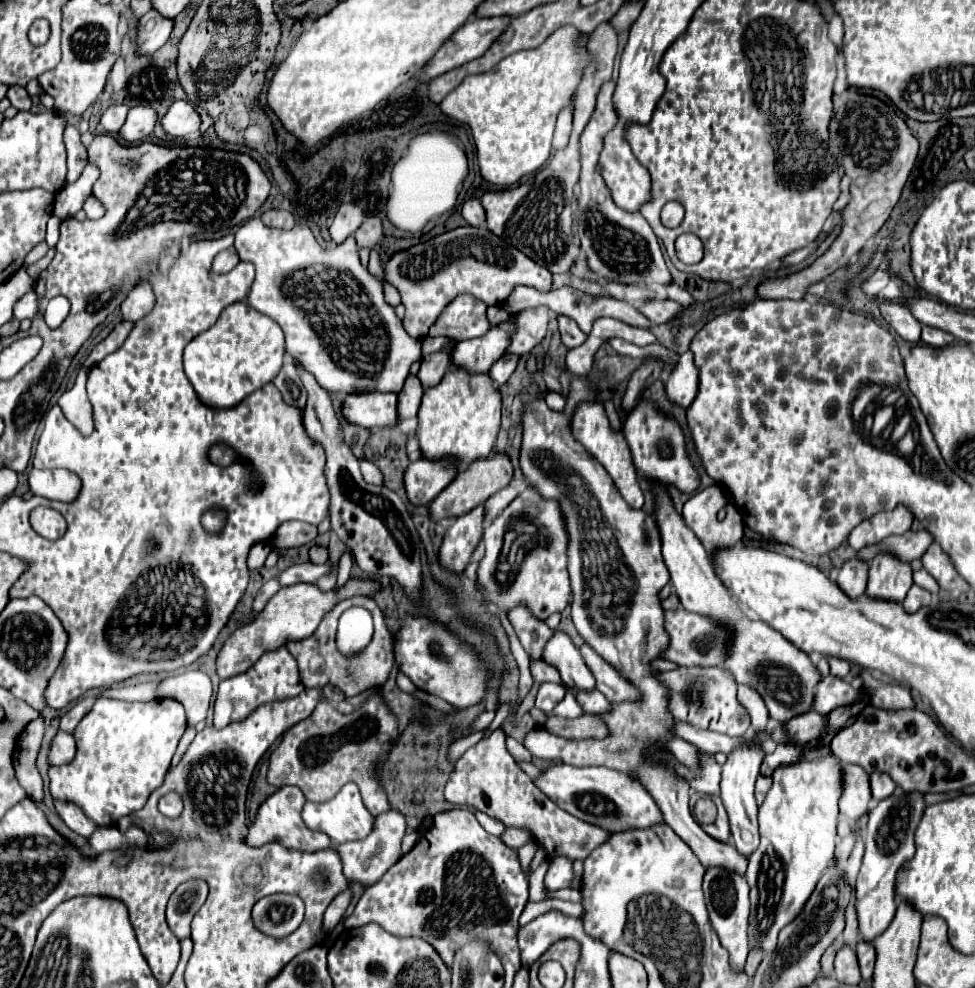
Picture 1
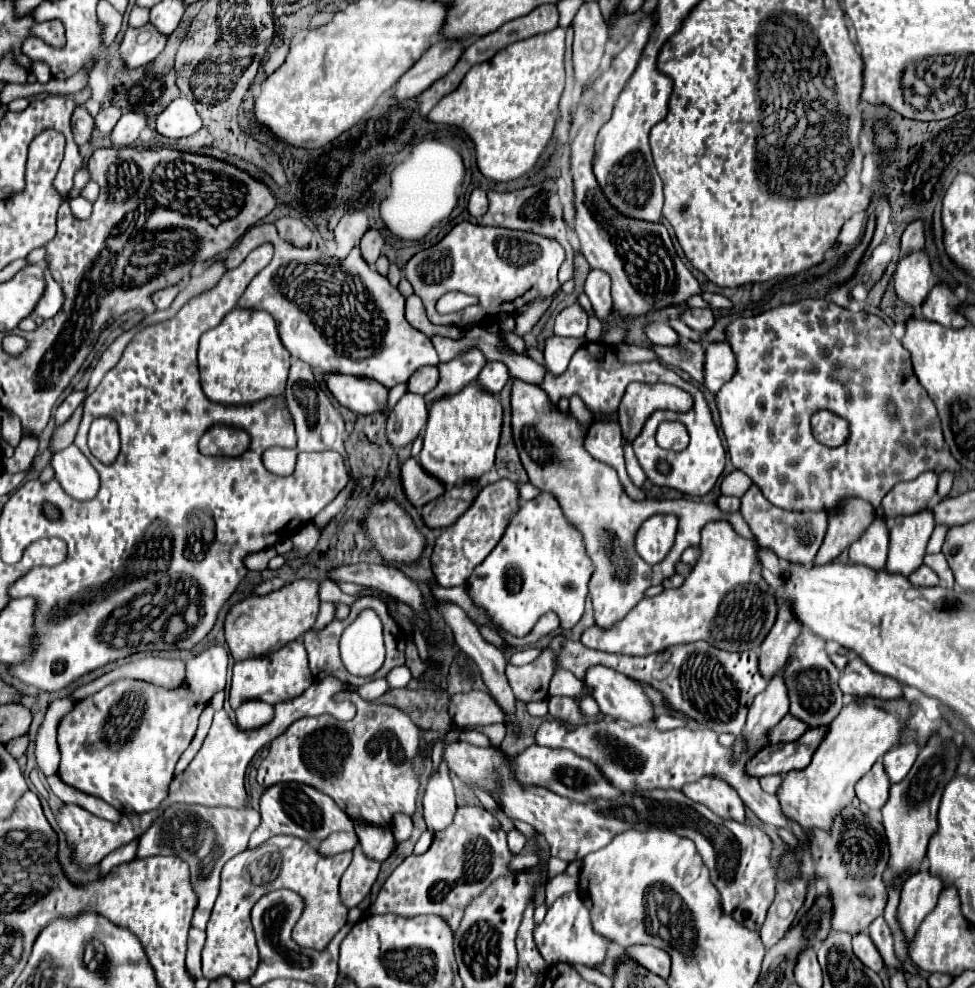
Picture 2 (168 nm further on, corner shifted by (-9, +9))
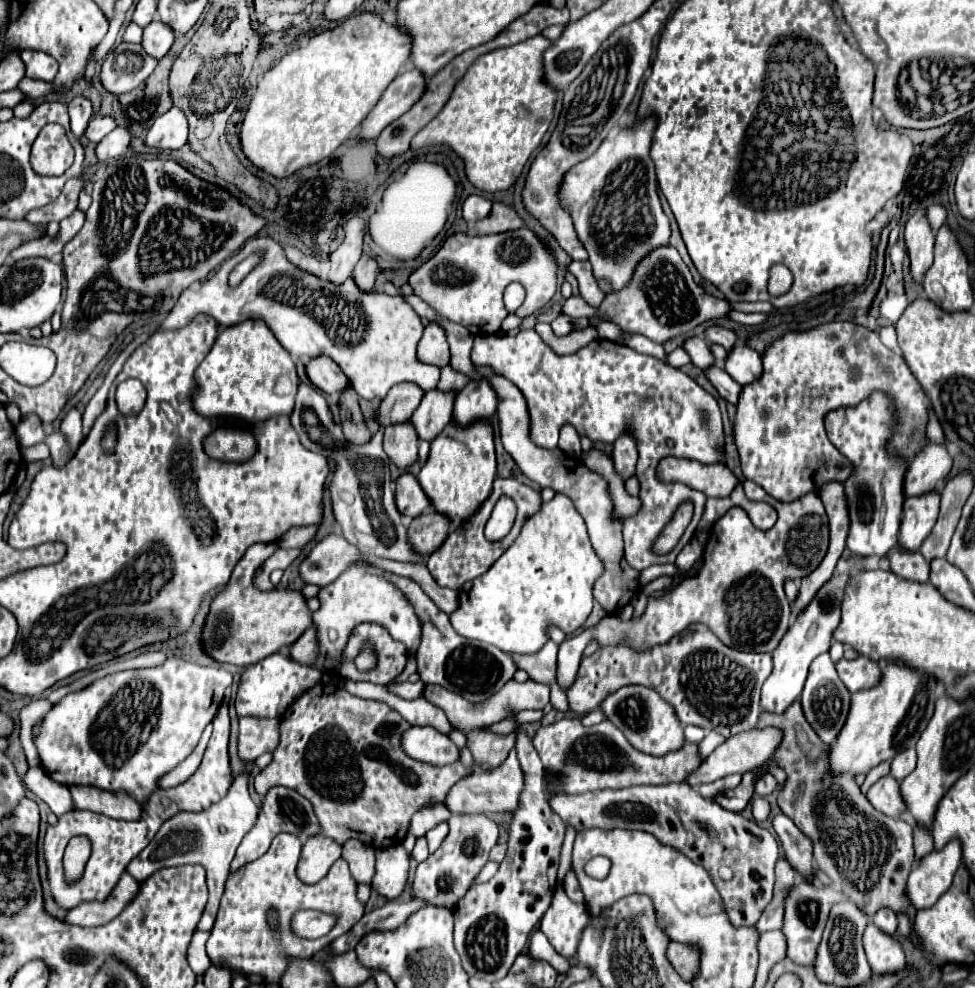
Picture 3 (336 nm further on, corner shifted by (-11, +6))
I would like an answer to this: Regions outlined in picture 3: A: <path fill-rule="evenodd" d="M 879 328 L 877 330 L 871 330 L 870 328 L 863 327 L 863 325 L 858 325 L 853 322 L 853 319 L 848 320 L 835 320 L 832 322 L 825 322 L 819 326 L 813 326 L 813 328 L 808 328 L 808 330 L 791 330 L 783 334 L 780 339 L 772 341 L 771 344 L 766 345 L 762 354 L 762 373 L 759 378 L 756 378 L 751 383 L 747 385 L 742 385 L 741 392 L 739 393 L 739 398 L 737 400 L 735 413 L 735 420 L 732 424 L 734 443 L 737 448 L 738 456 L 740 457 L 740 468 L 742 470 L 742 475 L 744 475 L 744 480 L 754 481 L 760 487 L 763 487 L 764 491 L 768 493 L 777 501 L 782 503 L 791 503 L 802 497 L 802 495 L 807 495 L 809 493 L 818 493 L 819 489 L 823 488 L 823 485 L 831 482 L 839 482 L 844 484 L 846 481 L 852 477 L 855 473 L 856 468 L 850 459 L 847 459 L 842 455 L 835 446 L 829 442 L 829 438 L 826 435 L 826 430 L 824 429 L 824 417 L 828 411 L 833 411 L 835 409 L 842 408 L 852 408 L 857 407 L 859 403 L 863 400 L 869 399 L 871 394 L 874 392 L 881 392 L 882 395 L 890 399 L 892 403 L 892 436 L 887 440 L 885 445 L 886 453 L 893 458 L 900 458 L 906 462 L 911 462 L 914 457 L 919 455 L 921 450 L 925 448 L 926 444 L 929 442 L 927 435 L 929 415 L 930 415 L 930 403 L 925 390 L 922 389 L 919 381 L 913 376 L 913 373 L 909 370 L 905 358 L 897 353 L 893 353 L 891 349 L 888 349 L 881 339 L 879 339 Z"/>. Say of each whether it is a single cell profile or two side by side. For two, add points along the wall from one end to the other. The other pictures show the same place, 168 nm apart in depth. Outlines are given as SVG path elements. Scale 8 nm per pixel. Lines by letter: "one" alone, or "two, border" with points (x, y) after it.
A: one

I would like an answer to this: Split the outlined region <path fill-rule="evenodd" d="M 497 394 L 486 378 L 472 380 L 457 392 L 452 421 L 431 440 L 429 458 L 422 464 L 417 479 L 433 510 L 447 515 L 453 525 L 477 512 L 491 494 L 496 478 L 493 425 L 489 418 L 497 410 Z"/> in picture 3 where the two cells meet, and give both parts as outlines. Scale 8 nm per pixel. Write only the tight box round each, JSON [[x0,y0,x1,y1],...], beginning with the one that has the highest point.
[[452,378,497,424],[417,419,496,525]]

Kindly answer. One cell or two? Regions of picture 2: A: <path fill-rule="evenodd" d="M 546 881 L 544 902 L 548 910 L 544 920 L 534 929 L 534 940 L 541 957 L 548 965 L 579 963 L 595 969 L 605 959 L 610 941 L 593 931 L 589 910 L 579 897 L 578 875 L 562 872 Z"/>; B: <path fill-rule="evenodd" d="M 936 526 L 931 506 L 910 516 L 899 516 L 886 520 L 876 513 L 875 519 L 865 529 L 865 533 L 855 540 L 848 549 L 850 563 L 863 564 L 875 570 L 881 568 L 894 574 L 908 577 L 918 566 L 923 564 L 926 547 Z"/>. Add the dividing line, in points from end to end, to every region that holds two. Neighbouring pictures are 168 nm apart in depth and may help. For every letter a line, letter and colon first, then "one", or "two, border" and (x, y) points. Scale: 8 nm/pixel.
A: two, border (577, 891), (570, 890), (564, 893), (548, 909)
B: two, border (888, 520), (889, 543), (884, 567)

